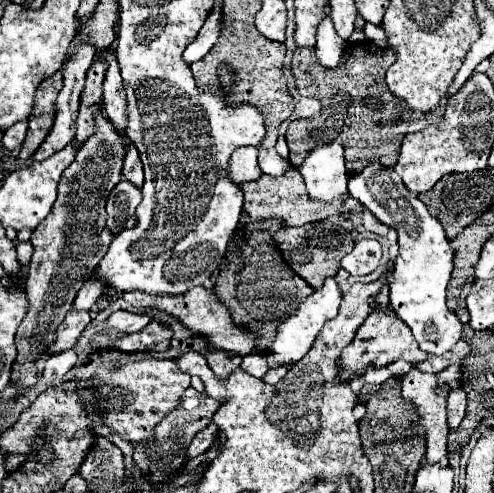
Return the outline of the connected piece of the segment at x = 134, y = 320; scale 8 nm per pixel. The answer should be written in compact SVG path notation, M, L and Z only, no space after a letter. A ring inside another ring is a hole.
M116 311L104 321L104 329L114 329L118 333L134 333L146 327L150 321L152 321L152 315L146 315L146 313Z

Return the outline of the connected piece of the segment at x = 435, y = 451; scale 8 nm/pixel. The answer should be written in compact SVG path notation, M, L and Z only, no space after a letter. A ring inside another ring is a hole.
M412 369L402 377L402 397L412 401L420 415L420 425L426 429L426 461L438 463L446 457L448 425L446 425L446 397L448 389L438 387L436 375Z

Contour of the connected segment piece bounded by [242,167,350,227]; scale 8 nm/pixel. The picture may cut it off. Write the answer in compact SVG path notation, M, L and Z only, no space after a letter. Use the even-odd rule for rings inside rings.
M294 167L280 177L262 175L258 181L242 183L242 191L244 191L244 211L250 215L252 221L282 219L282 223L286 227L300 227L300 225L306 225L312 221L322 221L326 217L334 217L334 215L350 215L350 209L344 207L346 197L342 197L342 201L330 201L330 205L322 205L320 201L310 201L310 197L306 197L306 187L304 187L302 175Z

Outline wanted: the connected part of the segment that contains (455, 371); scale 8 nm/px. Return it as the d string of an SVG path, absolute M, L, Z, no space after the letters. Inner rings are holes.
M450 365L442 373L438 373L438 383L448 385L450 389L460 387L460 381L462 381L462 367L460 365Z

